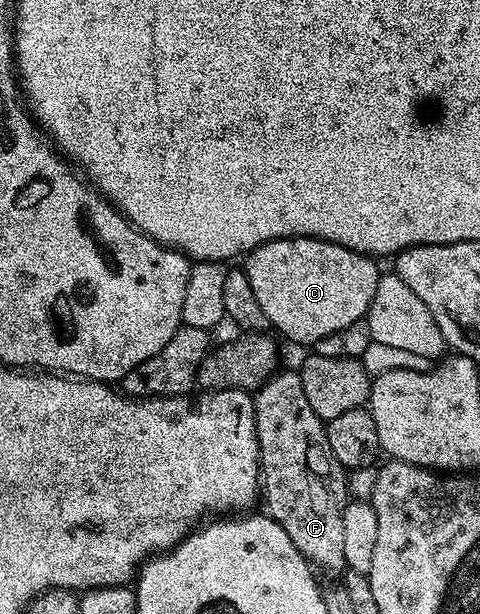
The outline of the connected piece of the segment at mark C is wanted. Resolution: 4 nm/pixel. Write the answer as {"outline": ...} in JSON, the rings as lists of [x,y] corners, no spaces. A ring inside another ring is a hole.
{"outline":[[[278,238],[252,250],[246,255],[245,262],[249,284],[253,287],[268,323],[272,327],[276,326],[289,341],[300,342],[307,348],[314,347],[317,340],[339,332],[349,324],[364,321],[381,277],[381,269],[374,257],[358,254],[341,244],[320,238]]]}

